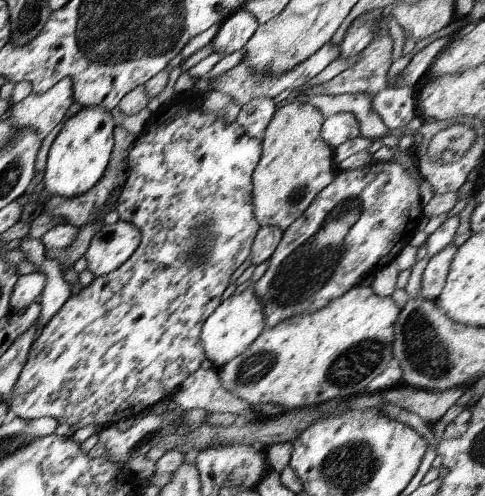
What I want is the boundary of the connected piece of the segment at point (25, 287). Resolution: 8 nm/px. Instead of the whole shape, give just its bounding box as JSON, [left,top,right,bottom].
[10,271,46,311]

